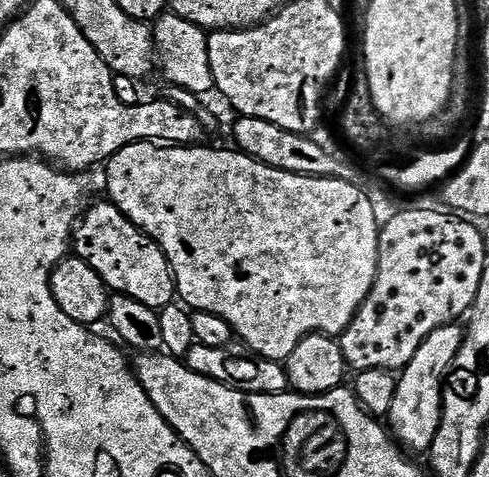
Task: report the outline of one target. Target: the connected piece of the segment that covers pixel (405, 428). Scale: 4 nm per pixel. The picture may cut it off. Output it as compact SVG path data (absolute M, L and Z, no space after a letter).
M457 323L435 329L435 333L419 345L415 357L411 357L408 365L396 376L397 388L387 416L387 426L394 440L406 452L428 452L435 441L435 433L439 433L441 424L441 393L445 376L449 374L449 366L455 361L464 340L465 327Z

